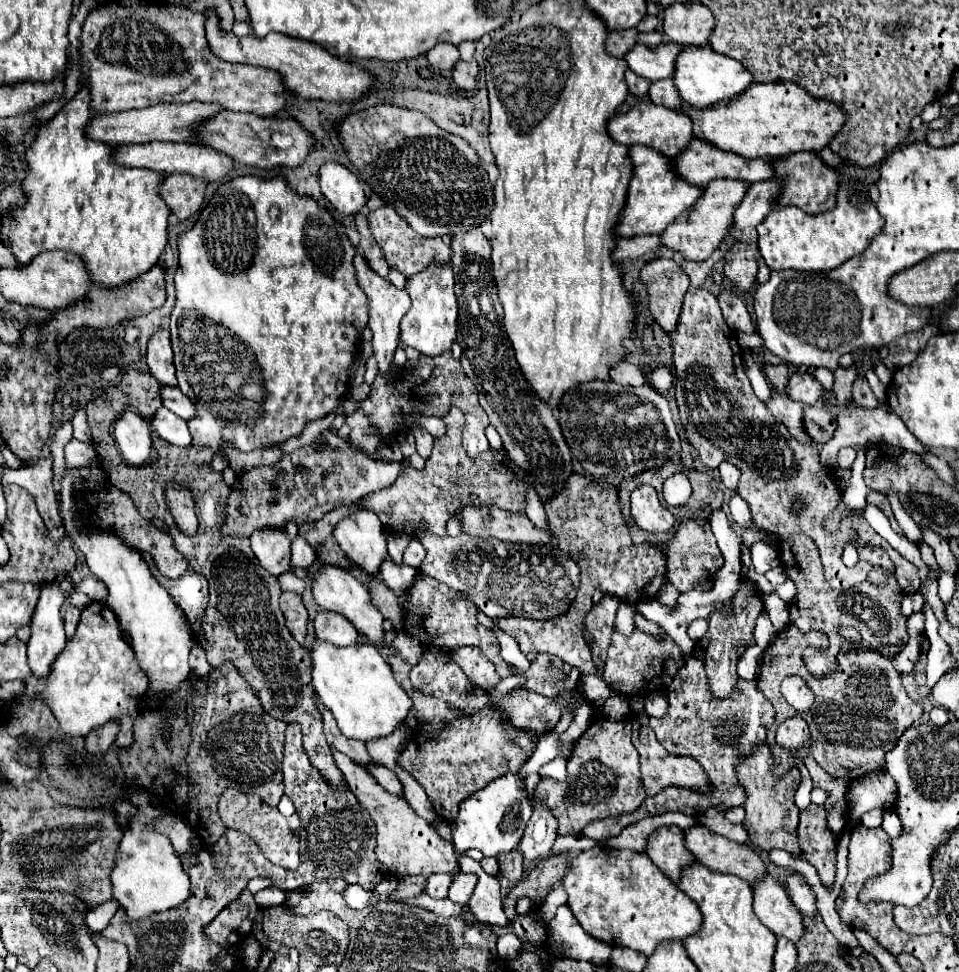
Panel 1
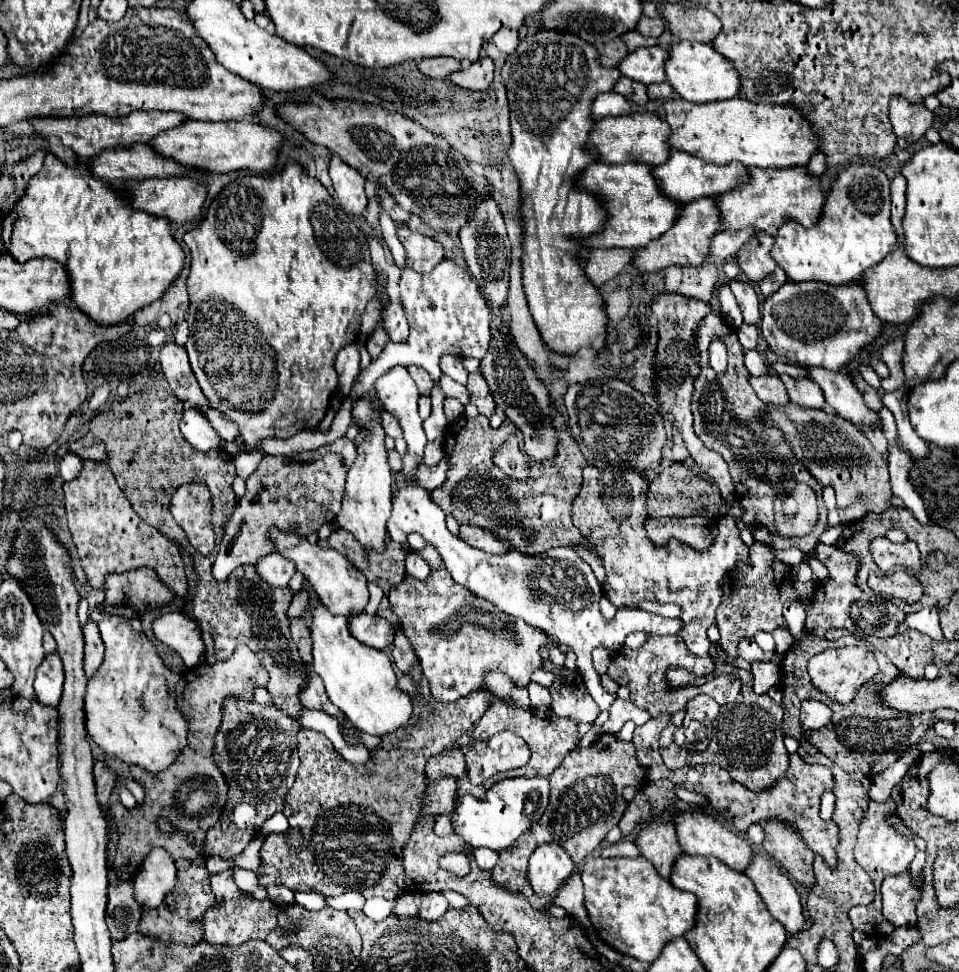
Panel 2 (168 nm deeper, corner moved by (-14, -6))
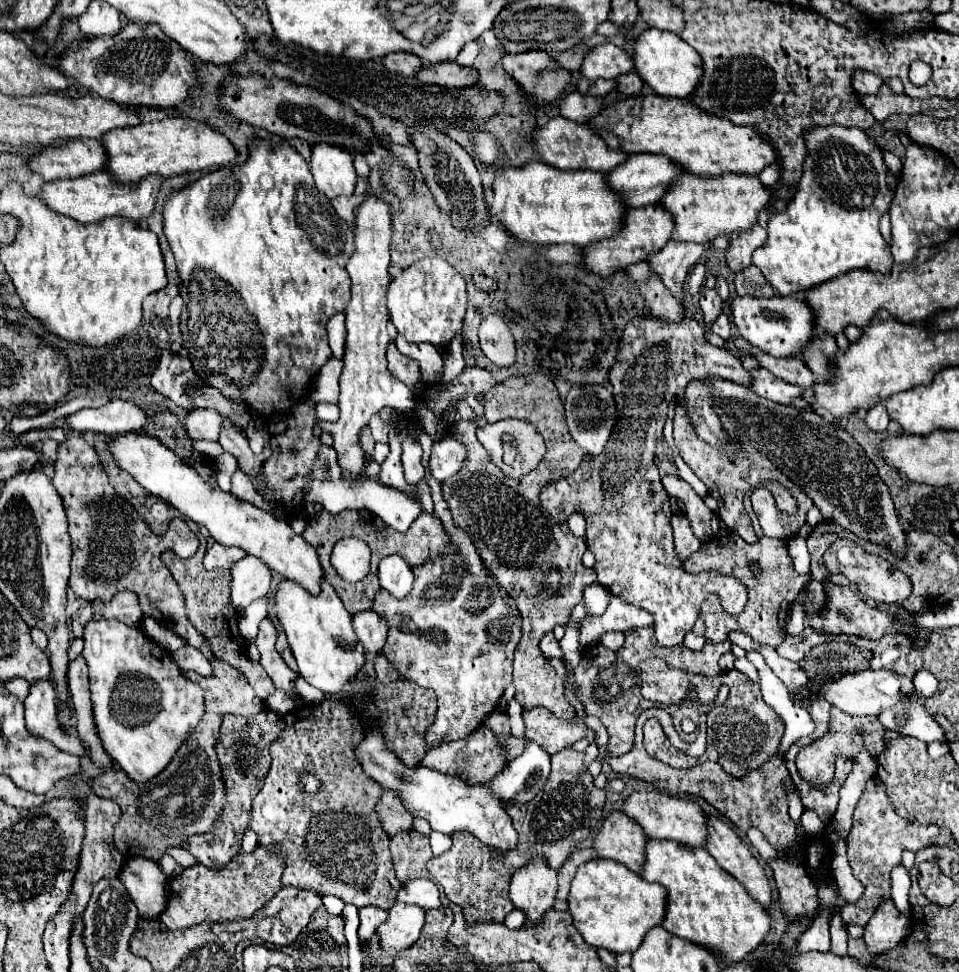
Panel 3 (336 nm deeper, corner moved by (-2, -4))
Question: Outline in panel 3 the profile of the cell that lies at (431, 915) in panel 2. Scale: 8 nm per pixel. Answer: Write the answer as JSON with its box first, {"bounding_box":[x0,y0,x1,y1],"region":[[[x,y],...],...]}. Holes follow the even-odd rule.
{"bounding_box":[378,902,426,956],"region":[[[396,902],[390,908],[388,920],[378,928],[380,946],[384,954],[396,956],[400,950],[410,948],[418,940],[424,922],[426,912],[420,906]]]}

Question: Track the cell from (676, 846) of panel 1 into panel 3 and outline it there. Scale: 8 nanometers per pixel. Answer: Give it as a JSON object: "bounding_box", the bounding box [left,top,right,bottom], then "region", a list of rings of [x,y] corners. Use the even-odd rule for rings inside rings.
{"bounding_box":[594,812,646,872],"region":[[[612,812],[600,828],[594,848],[600,858],[610,858],[626,864],[630,870],[640,872],[646,864],[646,834],[626,814]]]}

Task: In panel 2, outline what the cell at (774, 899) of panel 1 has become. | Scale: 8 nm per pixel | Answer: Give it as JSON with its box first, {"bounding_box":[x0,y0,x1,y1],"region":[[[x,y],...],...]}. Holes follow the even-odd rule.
{"bounding_box":[744,852,804,934],"region":[[[754,852],[752,862],[744,874],[754,882],[758,894],[762,896],[768,912],[782,922],[788,934],[796,934],[804,926],[800,896],[792,880],[764,854]]]}

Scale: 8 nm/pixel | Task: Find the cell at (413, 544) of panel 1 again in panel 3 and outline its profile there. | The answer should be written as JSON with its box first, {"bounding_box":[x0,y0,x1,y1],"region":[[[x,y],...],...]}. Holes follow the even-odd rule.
{"bounding_box":[378,556,412,598],"region":[[[386,556],[378,566],[380,586],[396,598],[404,598],[412,590],[412,568],[402,556]]]}

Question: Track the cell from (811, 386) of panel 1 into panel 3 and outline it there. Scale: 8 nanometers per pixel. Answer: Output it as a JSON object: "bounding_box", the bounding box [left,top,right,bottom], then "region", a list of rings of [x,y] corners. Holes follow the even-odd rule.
{"bounding_box":[752,368,802,404],"region":[[[756,368],[752,370],[752,380],[754,386],[752,390],[776,404],[792,404],[794,400],[798,400],[802,396],[802,388],[782,382],[780,378],[774,378],[774,374],[770,374],[764,368]]]}

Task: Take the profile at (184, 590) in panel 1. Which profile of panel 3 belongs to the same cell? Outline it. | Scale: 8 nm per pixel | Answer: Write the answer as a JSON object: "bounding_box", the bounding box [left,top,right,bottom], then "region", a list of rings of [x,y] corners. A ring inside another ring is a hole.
{"bounding_box":[72,590,142,636],"region":[[[122,590],[118,594],[114,594],[114,598],[110,602],[88,602],[86,606],[82,606],[74,616],[72,616],[72,630],[78,636],[82,628],[82,624],[86,624],[88,620],[96,620],[96,618],[116,618],[128,626],[136,626],[138,618],[142,618],[140,606],[138,606],[138,596],[132,594],[130,590]]]}

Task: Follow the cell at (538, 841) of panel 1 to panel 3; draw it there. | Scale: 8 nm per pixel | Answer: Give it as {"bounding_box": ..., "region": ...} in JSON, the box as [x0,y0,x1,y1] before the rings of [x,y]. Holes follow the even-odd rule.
{"bounding_box":[510,858,558,924],"region":[[[532,858],[526,866],[514,870],[510,880],[510,898],[516,908],[528,914],[526,924],[538,924],[556,898],[558,872],[546,866],[546,858]]]}

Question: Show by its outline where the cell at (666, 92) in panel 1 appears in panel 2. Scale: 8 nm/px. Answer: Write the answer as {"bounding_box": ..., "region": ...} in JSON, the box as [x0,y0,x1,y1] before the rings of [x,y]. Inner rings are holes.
{"bounding_box":[646,82,674,100],"region":[[[658,82],[658,84],[646,86],[646,94],[650,96],[650,100],[666,100],[674,94],[674,90],[670,88],[668,82]]]}

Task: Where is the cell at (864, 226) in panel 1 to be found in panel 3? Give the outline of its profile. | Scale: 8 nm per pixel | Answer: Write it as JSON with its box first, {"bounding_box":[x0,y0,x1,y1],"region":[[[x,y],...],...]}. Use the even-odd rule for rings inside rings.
{"bounding_box":[752,126,894,296],"region":[[[842,126],[814,128],[806,134],[806,146],[810,154],[804,162],[804,174],[798,182],[798,192],[784,212],[772,216],[766,228],[766,244],[752,254],[752,264],[762,270],[766,280],[780,296],[806,292],[856,268],[888,274],[894,262],[890,246],[884,242],[878,230],[878,220],[892,202],[892,194],[884,184],[886,164],[882,160],[882,150],[878,150],[878,146],[862,130]]]}

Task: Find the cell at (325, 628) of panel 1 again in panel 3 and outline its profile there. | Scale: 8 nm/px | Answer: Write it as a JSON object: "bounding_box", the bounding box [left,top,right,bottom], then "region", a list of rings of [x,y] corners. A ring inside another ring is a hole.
{"bounding_box":[352,610,388,654],"region":[[[374,610],[354,614],[352,616],[352,626],[354,626],[354,632],[356,632],[358,640],[366,648],[366,652],[378,654],[384,648],[386,636],[388,636],[388,624]]]}

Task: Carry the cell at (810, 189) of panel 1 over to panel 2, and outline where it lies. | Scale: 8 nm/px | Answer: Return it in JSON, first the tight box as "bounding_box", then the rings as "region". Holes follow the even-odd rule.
{"bounding_box":[714,166,824,238],"region":[[[804,166],[800,168],[748,168],[748,182],[736,186],[730,192],[714,196],[716,208],[720,210],[720,230],[728,228],[748,228],[766,230],[776,238],[782,220],[796,220],[802,226],[818,222],[818,212],[822,212],[824,194],[820,190],[820,180],[810,176]]]}

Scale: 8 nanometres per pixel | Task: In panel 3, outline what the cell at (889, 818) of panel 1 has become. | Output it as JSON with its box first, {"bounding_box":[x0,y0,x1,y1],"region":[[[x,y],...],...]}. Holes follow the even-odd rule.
{"bounding_box":[892,866,910,916],"region":[[[896,866],[892,870],[892,900],[896,908],[910,916],[910,904],[908,904],[908,890],[910,890],[910,876],[904,866]]]}

